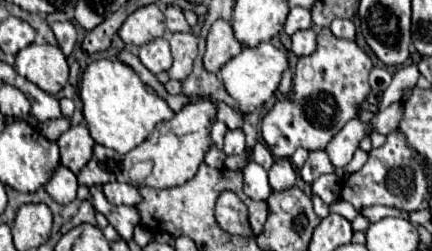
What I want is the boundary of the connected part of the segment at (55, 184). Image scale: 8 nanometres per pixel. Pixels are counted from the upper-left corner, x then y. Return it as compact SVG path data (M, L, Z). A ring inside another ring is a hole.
M57 166L57 170L53 170L53 178L49 178L49 182L43 186L45 192L59 204L71 204L77 196L77 178L75 174L65 168L65 166Z

